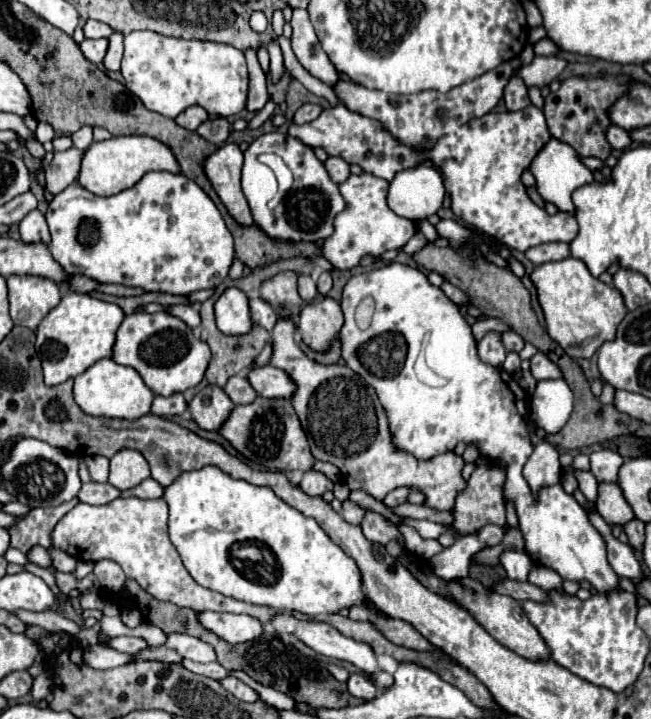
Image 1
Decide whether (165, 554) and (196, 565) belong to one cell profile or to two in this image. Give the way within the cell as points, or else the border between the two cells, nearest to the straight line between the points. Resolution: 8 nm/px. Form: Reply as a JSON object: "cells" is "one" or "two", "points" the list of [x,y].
{"cells":"two","points":[[168,515],[169,538],[177,552],[181,555],[181,560],[185,568],[187,568],[187,572],[189,572],[197,584],[224,594]]}

